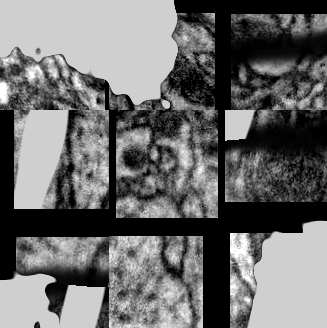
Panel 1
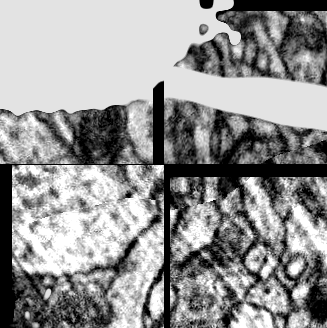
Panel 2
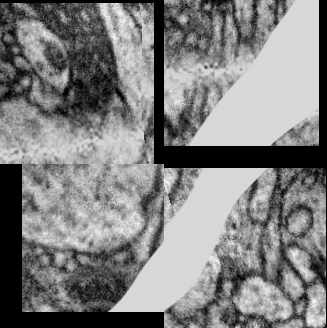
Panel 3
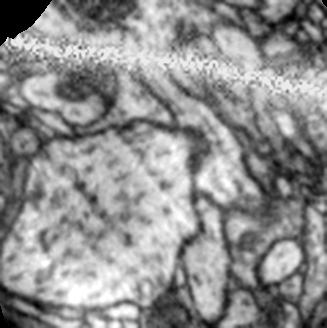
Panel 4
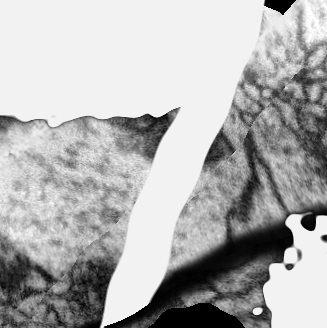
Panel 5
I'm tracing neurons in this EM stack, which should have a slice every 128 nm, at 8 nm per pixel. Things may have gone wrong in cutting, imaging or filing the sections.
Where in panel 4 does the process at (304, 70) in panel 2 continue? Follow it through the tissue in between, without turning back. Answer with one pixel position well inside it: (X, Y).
(281, 48)

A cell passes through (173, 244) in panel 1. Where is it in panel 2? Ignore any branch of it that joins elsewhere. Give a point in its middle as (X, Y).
(56, 118)

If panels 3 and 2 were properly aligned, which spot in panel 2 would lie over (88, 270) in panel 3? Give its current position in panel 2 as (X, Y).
(87, 298)

